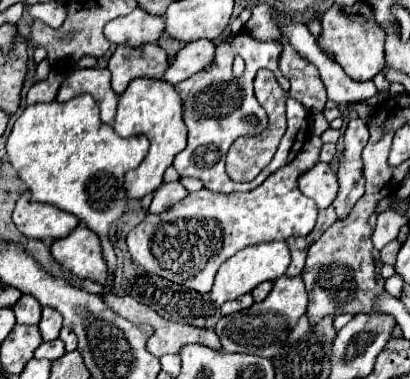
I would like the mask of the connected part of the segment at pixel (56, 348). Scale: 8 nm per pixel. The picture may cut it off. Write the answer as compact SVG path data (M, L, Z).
M54 339L54 341L44 341L44 343L34 351L34 357L36 357L36 359L50 359L50 361L54 361L54 359L62 357L64 353L66 353L66 351L64 351L62 341L60 341L60 339Z

